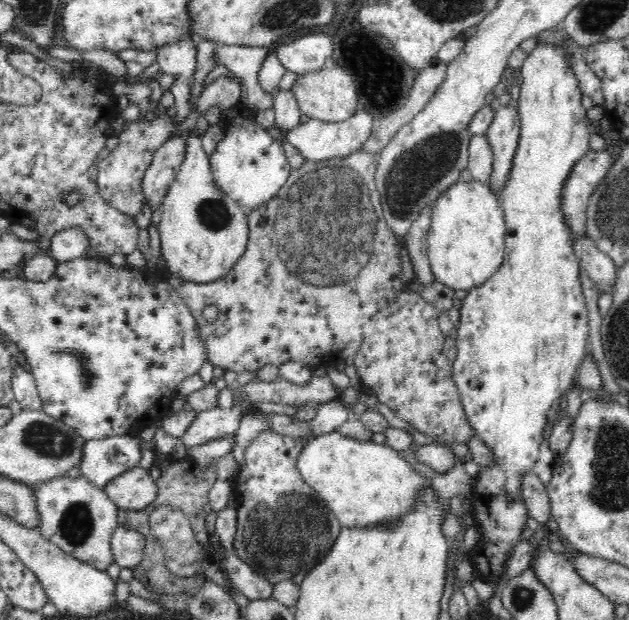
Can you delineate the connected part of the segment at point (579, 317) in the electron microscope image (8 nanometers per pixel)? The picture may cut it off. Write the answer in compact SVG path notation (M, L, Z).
M564 36L560 41L542 41L538 40L536 47L527 54L523 63L521 64L520 68L517 70L517 74L522 76L522 84L520 86L520 98L518 98L518 105L517 105L517 112L519 113L519 122L520 122L520 135L519 135L519 142L518 147L516 148L516 154L514 155L513 159L513 166L511 171L511 176L508 178L508 181L503 186L503 194L500 196L501 207L503 208L504 218L505 218L505 225L507 228L507 234L504 236L504 258L500 268L496 269L496 272L488 279L484 281L484 284L480 286L476 286L476 288L472 288L472 290L467 291L466 296L462 300L462 306L455 314L456 319L456 327L453 329L453 335L455 339L455 343L457 346L456 350L456 358L454 358L454 362L451 365L451 378L455 383L457 391L460 395L461 406L465 411L465 418L468 419L469 426L473 428L473 431L476 435L478 435L483 441L486 447L490 450L490 464L486 465L486 468L482 468L480 470L480 474L478 474L478 478L476 478L476 492L474 492L474 496L472 496L472 510L474 510L474 518L476 518L476 522L478 522L478 526L480 526L480 532L482 532L482 540L480 540L480 548L478 548L478 552L474 555L474 558L471 558L470 561L474 565L475 571L486 580L486 582L490 582L492 586L494 586L494 590L498 590L498 588L502 588L500 584L498 584L498 580L504 576L504 568L506 568L506 562L508 562L508 556L510 556L510 552L512 552L512 548L520 542L520 536L522 536L522 532L526 530L526 520L528 520L529 510L528 507L525 505L524 500L522 500L522 480L518 480L518 478L522 478L524 475L531 474L532 470L535 468L535 462L540 457L540 444L543 444L543 440L547 438L547 434L544 432L546 430L546 422L548 422L548 416L546 416L546 412L552 408L552 405L558 403L558 399L562 395L563 392L567 393L567 389L571 384L575 383L576 376L578 374L577 369L579 368L584 356L587 354L587 344L588 344L588 335L589 335L589 316L588 316L588 307L586 304L586 299L584 293L582 292L581 282L578 278L579 270L580 270L580 259L577 258L577 255L573 252L573 244L570 243L570 233L568 225L565 223L564 215L561 214L561 210L559 206L561 205L561 185L564 184L566 177L572 172L573 165L576 164L576 161L580 160L588 151L590 151L589 147L589 137L590 134L588 133L588 126L590 125L589 120L586 116L586 110L582 107L581 100L582 100L582 93L581 88L579 87L579 80L578 77L575 75L574 66L572 66L570 61L570 44L572 40L567 40L568 36Z

